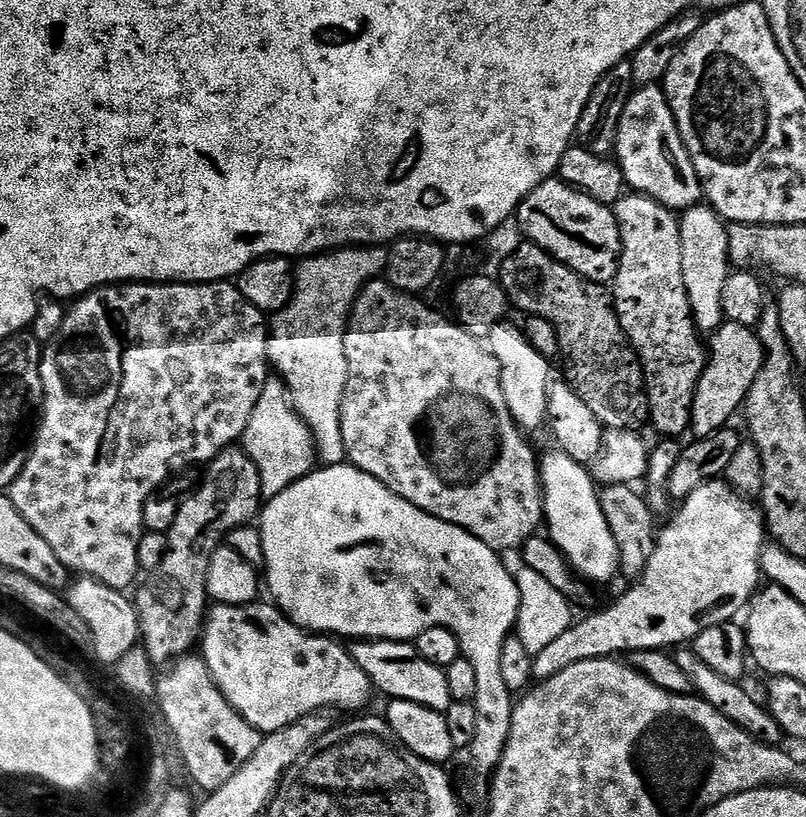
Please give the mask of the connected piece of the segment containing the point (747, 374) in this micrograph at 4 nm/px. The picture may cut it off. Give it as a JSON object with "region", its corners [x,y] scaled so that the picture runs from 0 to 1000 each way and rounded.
{"region":[[[900,394],[888,403],[882,416],[883,426],[881,421],[859,493],[856,529],[864,536],[904,523],[907,514],[903,513],[922,501],[931,472],[935,472],[935,463],[940,463],[943,449],[948,446],[948,425],[943,422],[942,410],[932,401]]]}

